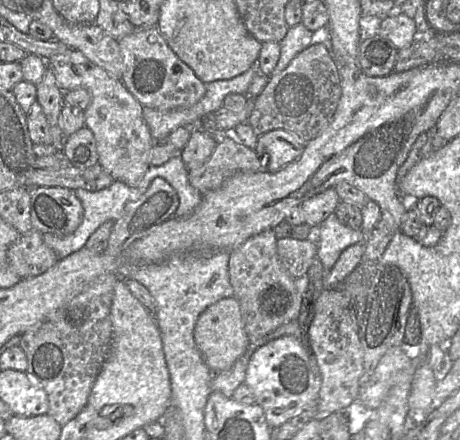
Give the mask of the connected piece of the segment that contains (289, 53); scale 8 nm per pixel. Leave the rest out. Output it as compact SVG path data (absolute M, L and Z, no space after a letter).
M302 23L289 27L285 37L279 42L280 57L272 74L278 74L284 70L298 53L316 40L316 36L317 34Z

